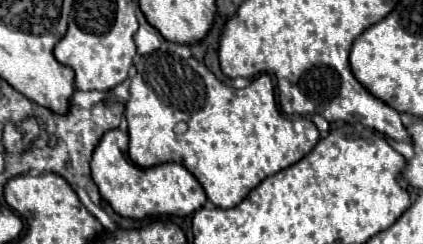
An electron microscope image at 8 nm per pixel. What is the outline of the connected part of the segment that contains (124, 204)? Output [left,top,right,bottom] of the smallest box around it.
[91,128,207,220]

